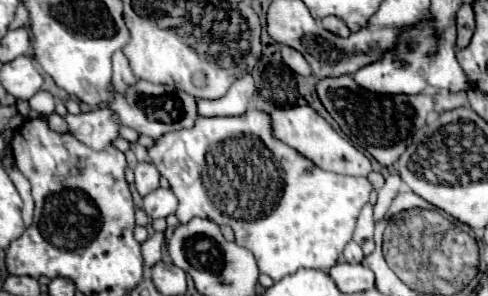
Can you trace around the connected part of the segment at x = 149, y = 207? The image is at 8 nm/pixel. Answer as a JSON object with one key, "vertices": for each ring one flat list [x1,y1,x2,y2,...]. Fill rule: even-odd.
{"vertices":[[158,188,144,198,144,210,150,218,166,218,176,212,178,200,168,188]]}

